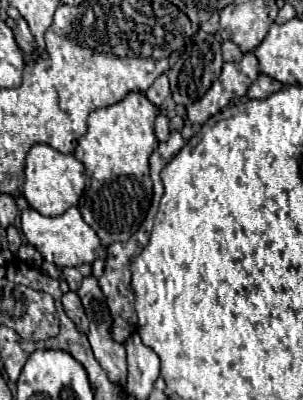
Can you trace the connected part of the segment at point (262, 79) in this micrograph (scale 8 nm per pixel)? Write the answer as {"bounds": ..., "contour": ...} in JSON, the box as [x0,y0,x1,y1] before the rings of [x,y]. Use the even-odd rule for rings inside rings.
{"bounds":[247,74,283,98],"contour":[[[261,74],[261,76],[253,82],[253,86],[249,88],[249,94],[247,94],[247,96],[249,96],[249,98],[267,98],[267,96],[279,92],[281,88],[283,88],[281,82],[269,78],[267,74]]]}

